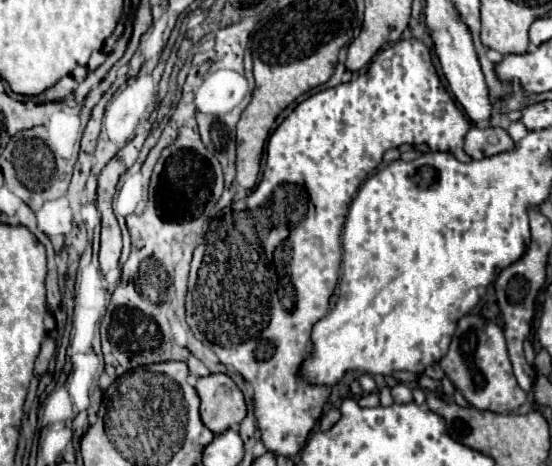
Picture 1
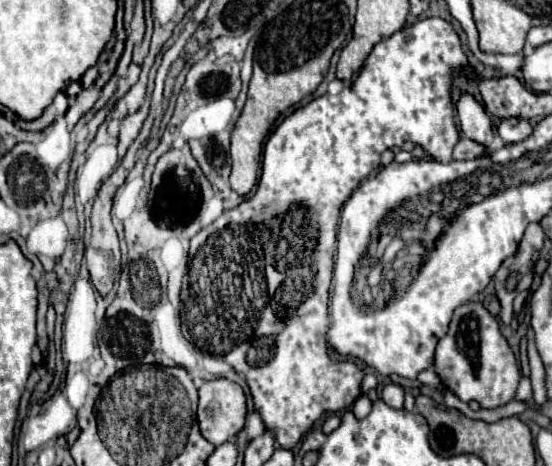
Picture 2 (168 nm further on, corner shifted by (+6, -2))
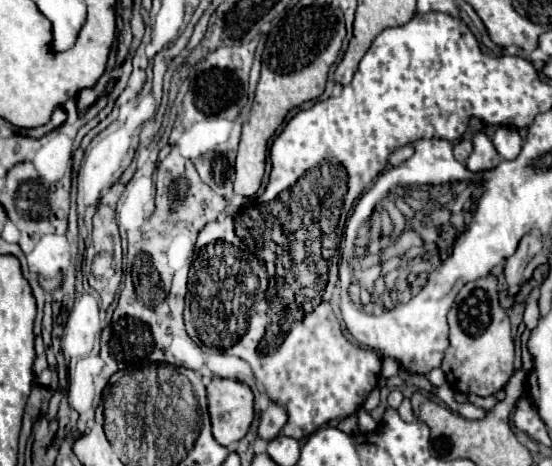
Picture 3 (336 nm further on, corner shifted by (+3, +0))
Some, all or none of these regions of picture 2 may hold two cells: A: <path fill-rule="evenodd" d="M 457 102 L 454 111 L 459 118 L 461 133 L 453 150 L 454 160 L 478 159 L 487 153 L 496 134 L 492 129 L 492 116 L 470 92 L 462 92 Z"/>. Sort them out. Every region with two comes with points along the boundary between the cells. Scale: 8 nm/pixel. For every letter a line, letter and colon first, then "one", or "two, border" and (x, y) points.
A: two, border (460, 134), (462, 133), (471, 139), (475, 139), (487, 148)

